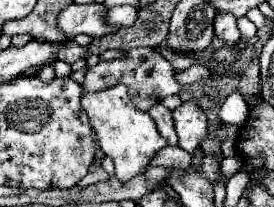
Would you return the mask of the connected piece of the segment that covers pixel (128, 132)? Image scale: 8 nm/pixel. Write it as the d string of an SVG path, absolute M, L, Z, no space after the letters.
M112 86L102 92L84 94L82 106L90 116L90 124L98 136L98 144L102 152L114 160L116 178L120 182L128 182L132 176L142 174L150 166L158 150L168 146L168 140L164 140L156 130L156 122L152 122L148 112L136 110L124 86Z

